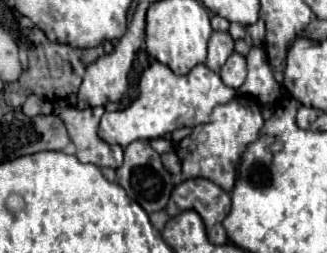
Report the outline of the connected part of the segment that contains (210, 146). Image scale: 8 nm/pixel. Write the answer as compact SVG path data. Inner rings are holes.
M235 97L227 105L217 105L211 113L211 121L197 125L189 137L175 145L175 153L183 163L183 179L209 179L217 183L223 191L233 191L237 181L237 163L245 153L249 143L257 141L257 135L263 127L263 115L255 101Z

